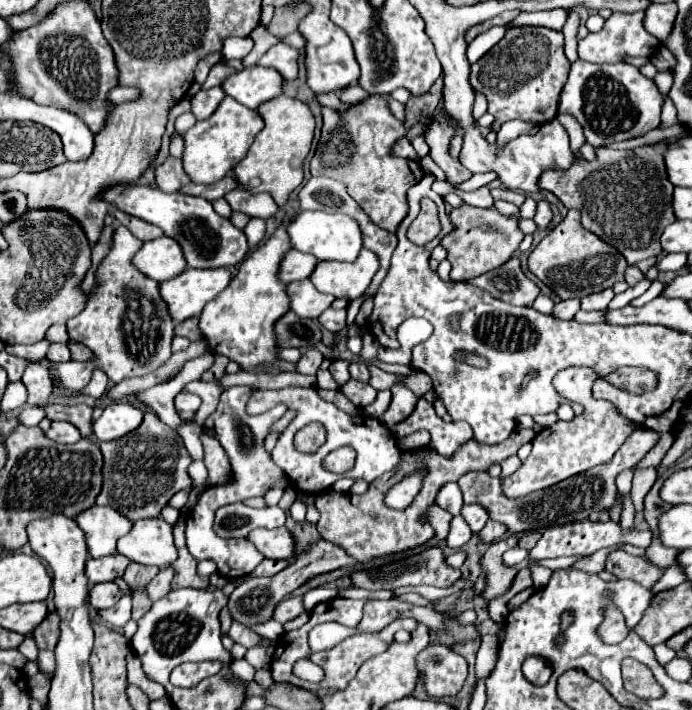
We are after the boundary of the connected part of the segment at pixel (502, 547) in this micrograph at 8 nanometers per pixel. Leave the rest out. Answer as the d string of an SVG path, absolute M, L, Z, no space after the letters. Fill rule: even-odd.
M507 536L507 538L499 540L499 542L493 542L489 546L489 550L485 552L485 556L481 558L481 568L485 572L485 590L481 592L481 598L491 600L491 598L499 596L499 594L503 594L505 590L509 590L509 586L511 586L517 570L505 566L503 554L509 548L517 546L517 542L519 542L517 536Z

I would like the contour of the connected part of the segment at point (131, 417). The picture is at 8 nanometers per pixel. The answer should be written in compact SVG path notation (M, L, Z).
M127 402L109 404L101 418L93 422L93 432L99 440L115 440L135 430L143 420L143 412Z

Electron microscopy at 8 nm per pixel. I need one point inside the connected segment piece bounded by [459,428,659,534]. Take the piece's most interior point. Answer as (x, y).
(574, 499)

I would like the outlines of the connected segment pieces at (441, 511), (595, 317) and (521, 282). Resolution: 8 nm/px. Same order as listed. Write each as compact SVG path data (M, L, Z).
M431 504L427 514L425 514L427 522L431 524L431 528L435 530L435 540L437 542L443 542L447 538L447 532L449 532L449 522L451 522L451 512L447 512L445 508L437 506L437 504Z
M580 309L574 316L574 320L587 324L606 323L605 313L603 311L586 312Z
M517 256L509 258L507 264L495 268L493 272L469 280L469 284L489 292L493 298L515 306L531 306L539 296L539 286L523 274Z

